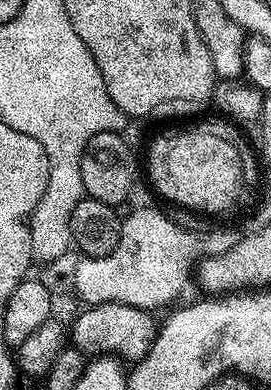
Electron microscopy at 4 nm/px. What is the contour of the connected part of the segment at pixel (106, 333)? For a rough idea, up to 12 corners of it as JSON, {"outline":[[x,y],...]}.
{"outline":[[96,304],[69,324],[83,355],[133,365],[153,349],[151,312]]}

